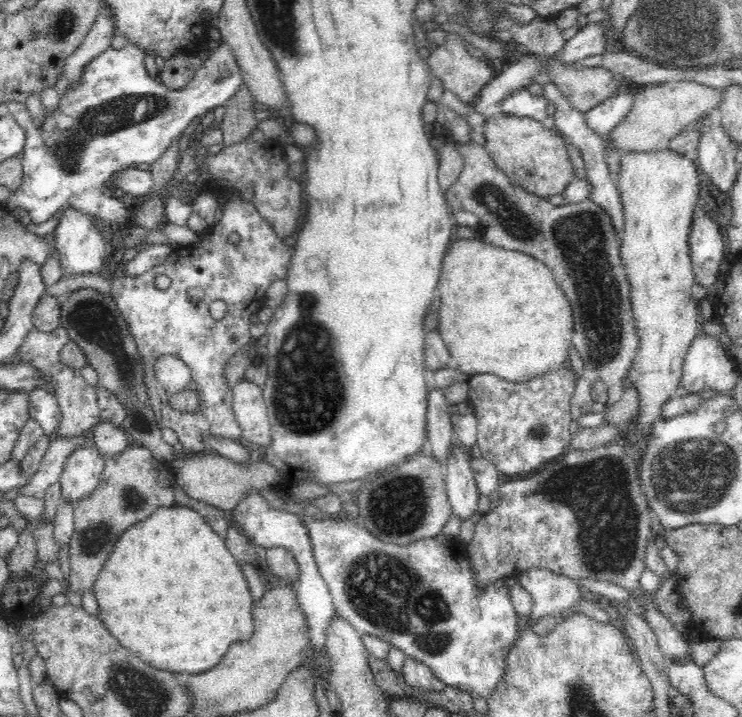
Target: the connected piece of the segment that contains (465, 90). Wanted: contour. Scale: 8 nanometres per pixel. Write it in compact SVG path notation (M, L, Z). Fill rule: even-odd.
M448 32L443 36L440 48L434 48L425 53L431 74L442 80L443 88L454 93L461 101L472 104L479 95L480 90L492 80L495 75L497 66L486 60L472 57L466 47L464 47L462 39L458 38L458 34Z

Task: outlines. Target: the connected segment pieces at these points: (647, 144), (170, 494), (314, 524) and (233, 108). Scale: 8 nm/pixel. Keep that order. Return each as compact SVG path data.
M696 80L662 81L657 85L645 85L644 90L642 92L638 90L634 96L634 104L628 110L627 116L606 134L607 141L610 146L618 150L624 149L624 151L656 151L656 148L664 148L671 138L717 108L722 100L722 94L724 94L724 88L708 87L708 84L698 83Z
M135 444L126 449L122 454L105 460L104 472L101 473L101 480L98 482L96 490L74 504L75 529L70 542L67 544L70 566L70 587L67 588L81 596L85 591L92 589L98 573L104 566L104 562L108 560L108 556L114 550L116 542L128 528L154 514L158 508L170 507L175 504L174 490L170 490L173 479L170 470L166 466L160 468L153 455L140 444Z
M305 513L299 515L299 518L303 522L303 526L307 528L313 558L316 559L321 578L329 586L334 608L345 622L350 623L361 635L372 635L381 638L390 643L392 647L398 647L408 658L416 659L417 662L430 667L433 675L445 682L447 686L458 687L474 697L490 698L490 695L496 690L496 686L503 678L504 668L507 668L508 652L511 652L511 648L515 646L516 636L518 636L519 616L511 602L508 585L506 585L508 576L500 576L499 579L494 579L491 583L486 584L485 588L479 588L479 584L476 584L475 580L474 567L470 565L470 558L468 558L469 552L466 551L466 542L463 542L460 538L446 537L442 532L437 537L415 540L410 544L401 545L380 540L362 526L358 519L348 516L343 516L338 520L320 519L320 517Z
M243 82L224 104L226 111L221 122L224 147L242 142L257 128L259 122L254 116L257 111L254 102L256 99L252 97L252 91Z

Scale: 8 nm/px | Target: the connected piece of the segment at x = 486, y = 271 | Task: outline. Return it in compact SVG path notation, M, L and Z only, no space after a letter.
M455 237L445 253L436 290L438 330L463 377L488 373L520 384L532 377L544 376L546 371L569 361L568 351L574 347L571 342L573 311L548 265L528 253L498 248L474 238Z

